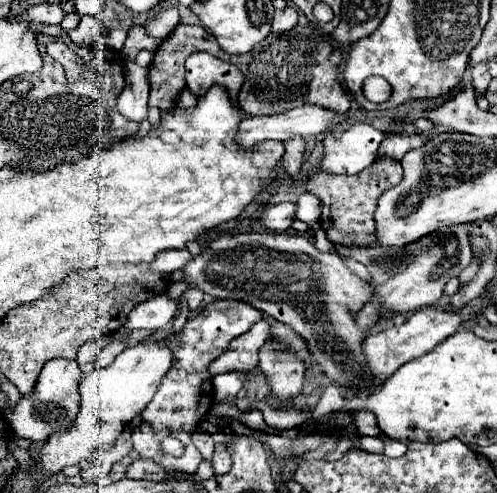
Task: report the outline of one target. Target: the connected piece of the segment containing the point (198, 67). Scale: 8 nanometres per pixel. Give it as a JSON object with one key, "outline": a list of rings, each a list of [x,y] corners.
{"outline":[[[194,53],[186,61],[186,85],[194,97],[204,97],[212,85],[228,91],[230,103],[238,107],[238,91],[242,87],[242,73],[236,65],[226,63],[210,53]]]}

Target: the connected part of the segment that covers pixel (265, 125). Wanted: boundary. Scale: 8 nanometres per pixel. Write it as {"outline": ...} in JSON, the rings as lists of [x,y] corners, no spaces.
{"outline":[[[302,105],[298,109],[290,109],[286,113],[280,113],[280,115],[274,115],[274,117],[242,117],[240,121],[240,127],[236,131],[236,145],[244,151],[250,151],[256,143],[260,141],[266,141],[266,139],[278,139],[278,141],[286,141],[290,137],[316,137],[320,135],[322,131],[330,131],[334,125],[338,125],[340,121],[344,119],[344,115],[334,115],[332,111],[326,111],[318,105]]]}

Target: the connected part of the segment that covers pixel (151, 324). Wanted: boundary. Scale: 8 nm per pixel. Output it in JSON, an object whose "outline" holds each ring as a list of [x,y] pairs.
{"outline":[[[166,293],[154,295],[152,299],[140,303],[138,307],[134,307],[134,311],[130,311],[130,315],[126,319],[126,327],[158,331],[174,319],[176,309],[178,309],[178,303],[172,301]]]}

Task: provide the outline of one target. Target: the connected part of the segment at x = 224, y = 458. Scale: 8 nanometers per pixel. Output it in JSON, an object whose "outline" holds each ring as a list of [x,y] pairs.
{"outline":[[[218,445],[218,447],[214,449],[212,467],[214,467],[216,475],[222,475],[222,473],[226,473],[226,471],[230,469],[230,455],[228,455],[228,451],[226,451],[222,445]]]}

